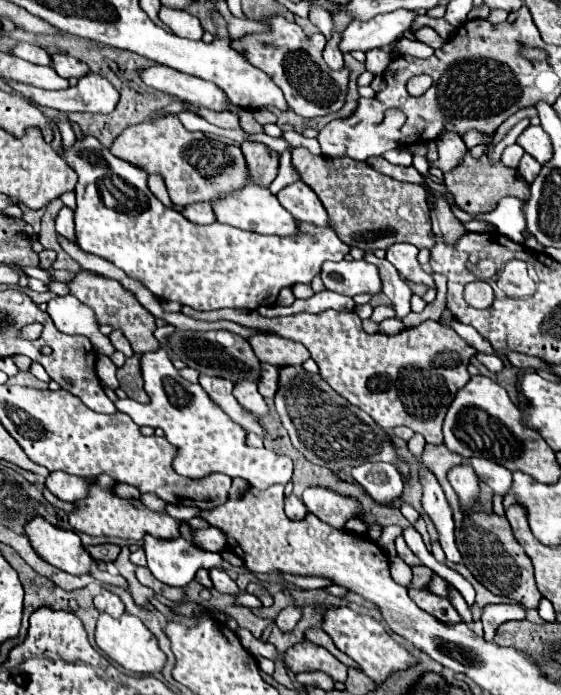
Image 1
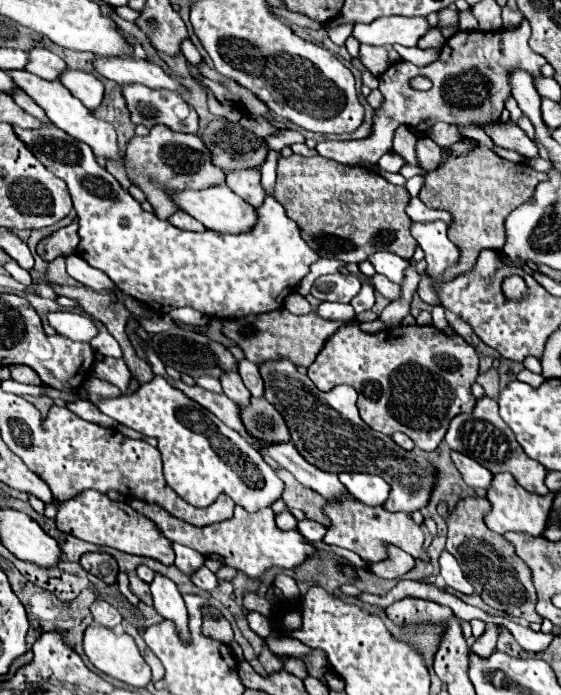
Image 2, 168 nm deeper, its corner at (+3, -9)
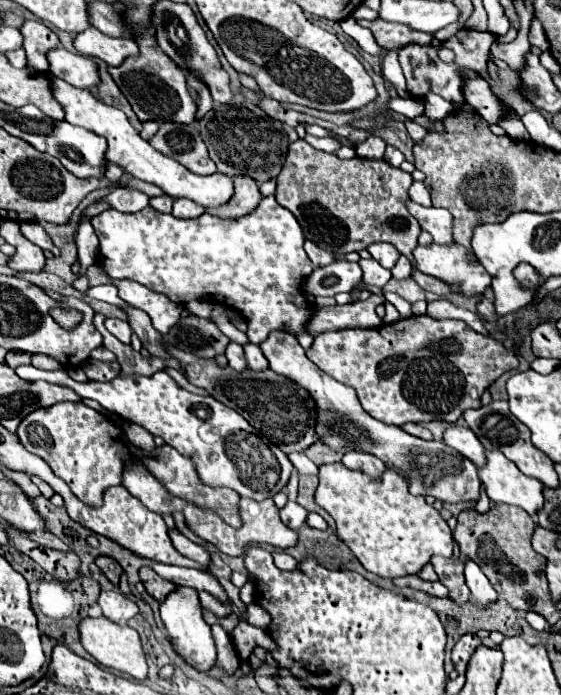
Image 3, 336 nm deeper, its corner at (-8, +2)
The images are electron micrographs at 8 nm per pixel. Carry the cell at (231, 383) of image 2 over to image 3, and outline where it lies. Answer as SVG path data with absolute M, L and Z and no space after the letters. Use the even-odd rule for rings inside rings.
M230 343L228 345L228 351L226 351L226 357L228 357L228 365L234 369L234 371L244 371L248 369L248 363L246 363L246 357L244 357L244 349L236 343Z

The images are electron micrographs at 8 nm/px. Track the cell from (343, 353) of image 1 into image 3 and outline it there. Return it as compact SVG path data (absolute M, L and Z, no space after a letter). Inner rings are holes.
M428 315L400 319L396 323L380 325L376 329L342 329L342 331L320 333L320 337L314 339L314 345L308 351L308 357L326 375L356 389L358 401L362 403L364 411L368 411L374 419L390 423L390 425L398 425L398 427L408 421L426 423L434 419L456 423L466 409L482 405L480 397L484 389L490 387L490 383L494 383L504 371L518 367L518 359L514 351L508 351L502 343L494 341L492 337L476 333L464 321L452 321L452 319L440 321ZM434 353L440 353L440 355L434 355ZM438 357L442 359L446 357L446 361L440 363Z

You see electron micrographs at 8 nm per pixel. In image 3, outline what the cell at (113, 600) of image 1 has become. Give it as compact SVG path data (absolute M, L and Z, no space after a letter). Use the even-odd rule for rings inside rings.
M118 589L102 591L98 597L98 605L104 611L104 617L114 623L126 623L128 619L138 615L138 605Z

